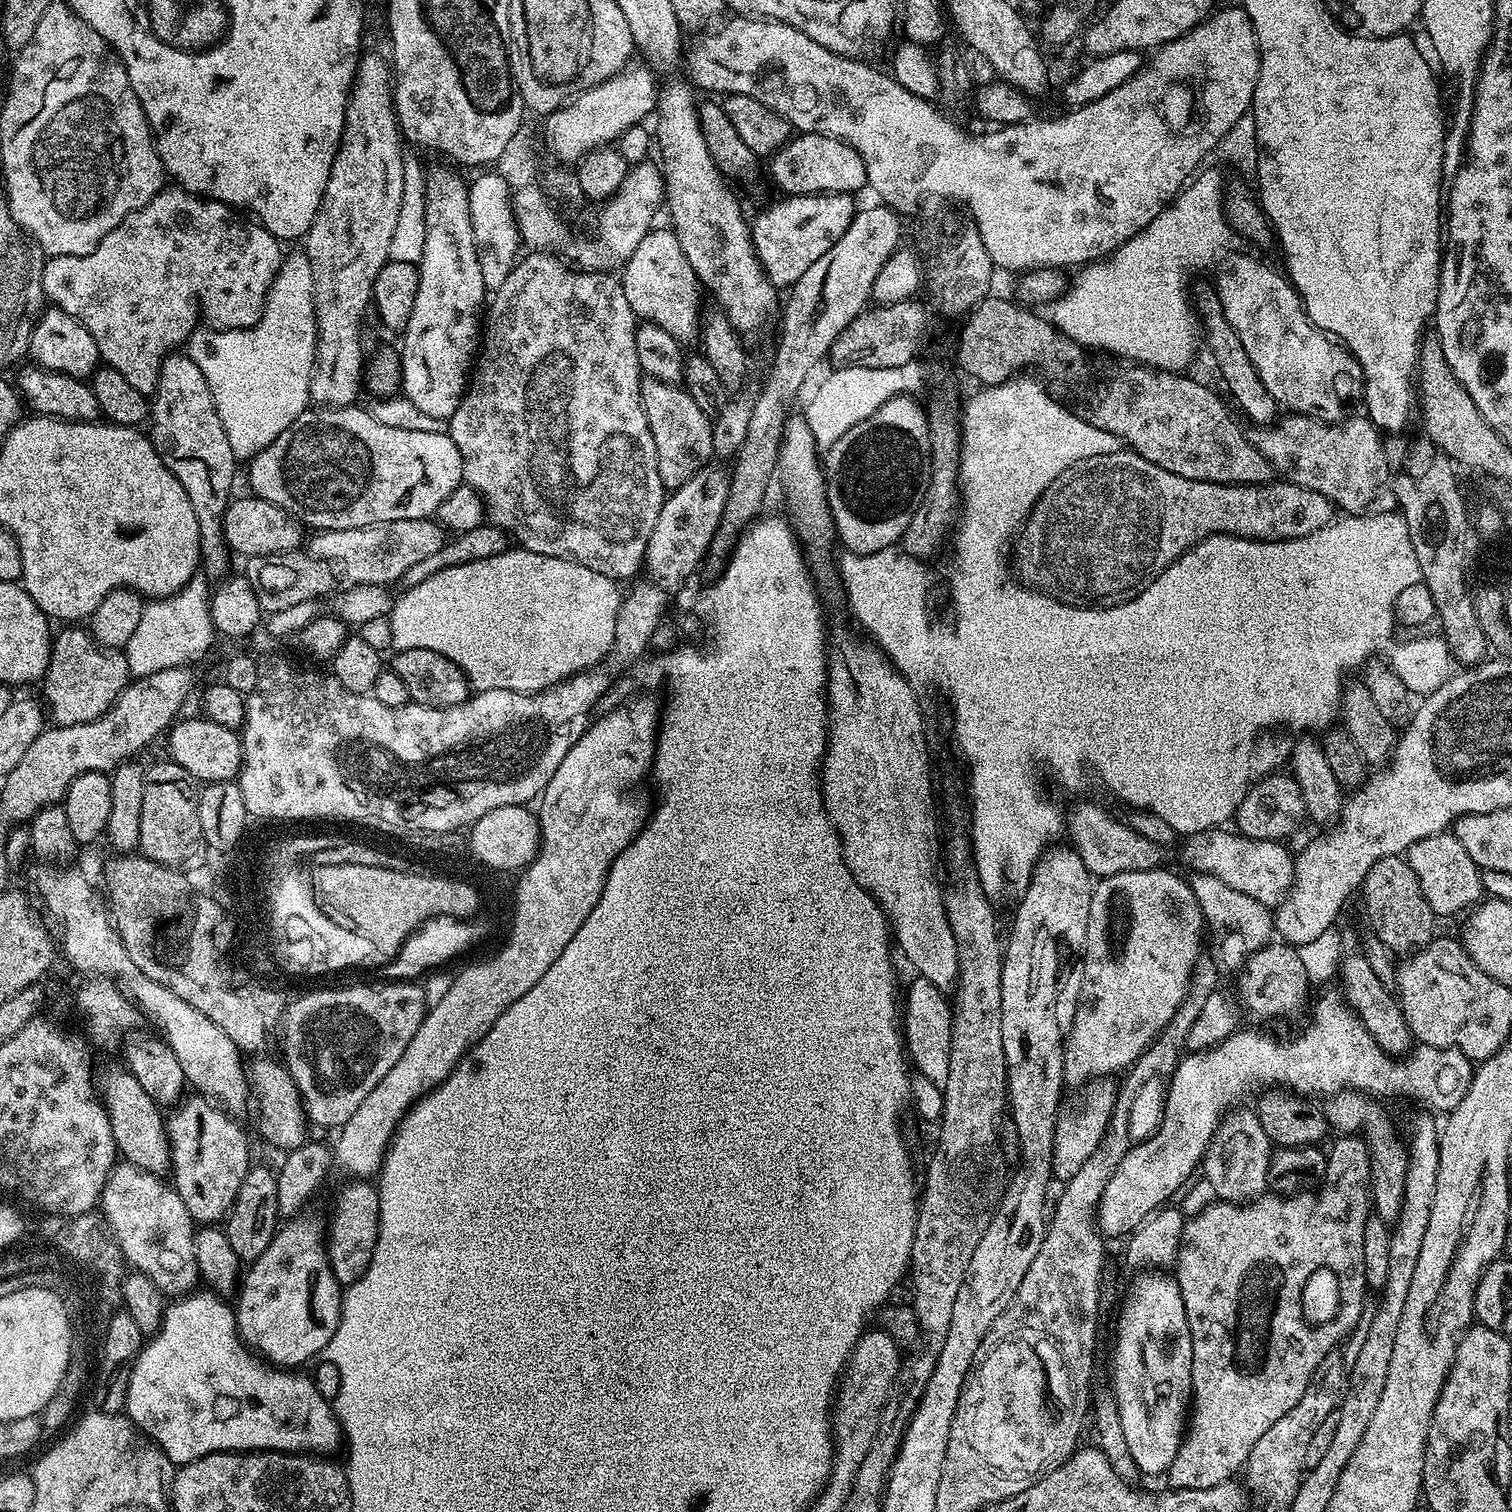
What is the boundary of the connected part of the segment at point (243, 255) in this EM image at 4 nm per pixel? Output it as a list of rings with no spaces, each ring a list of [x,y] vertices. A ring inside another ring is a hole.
[[[162,190],[130,213],[90,254],[50,256],[42,270],[45,297],[55,307],[66,310],[70,318],[82,322],[98,346],[101,361],[118,370],[130,386],[147,397],[156,391],[164,357],[179,349],[176,347],[179,344],[181,347],[196,331],[200,304],[212,303],[215,314],[224,318],[222,322],[235,328],[252,328],[259,322],[282,259],[281,241],[270,235],[263,224],[243,220],[237,209],[218,200],[193,196],[183,190],[168,191]]]

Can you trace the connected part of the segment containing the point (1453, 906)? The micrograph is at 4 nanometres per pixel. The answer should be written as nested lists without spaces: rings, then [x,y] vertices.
[[[1445,830],[1414,842],[1408,848],[1406,859],[1418,878],[1426,902],[1430,902],[1430,910],[1437,917],[1467,913],[1473,906],[1480,904],[1485,895],[1481,868],[1474,858],[1470,858],[1470,854],[1466,854],[1466,846],[1462,846],[1462,842],[1458,842],[1451,831]]]

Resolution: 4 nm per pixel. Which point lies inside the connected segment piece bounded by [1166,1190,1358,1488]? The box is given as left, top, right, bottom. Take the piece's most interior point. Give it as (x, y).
(1254, 1349)

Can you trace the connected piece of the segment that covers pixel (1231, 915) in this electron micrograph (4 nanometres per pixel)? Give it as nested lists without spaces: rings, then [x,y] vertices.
[[[1205,875],[1202,881],[1205,885],[1197,883],[1195,891],[1204,912],[1207,931],[1210,933],[1210,948],[1216,951],[1214,960],[1221,969],[1239,970],[1249,956],[1273,943],[1273,913],[1262,902],[1220,883],[1219,878],[1214,875]]]

